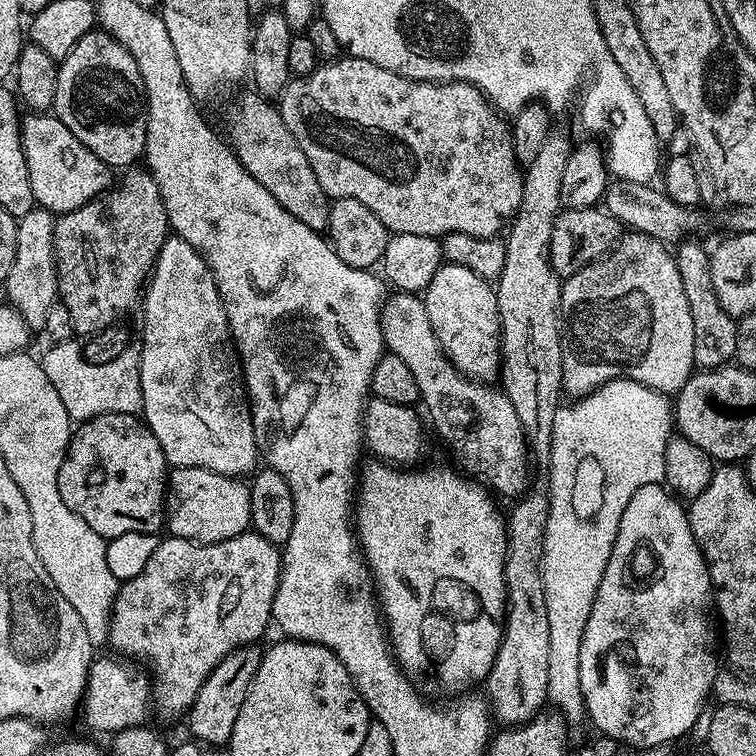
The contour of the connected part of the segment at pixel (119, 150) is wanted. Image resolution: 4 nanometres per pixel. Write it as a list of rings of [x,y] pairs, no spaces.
[[[87,32],[74,50],[59,61],[54,115],[86,150],[98,154],[109,168],[127,170],[133,167],[144,155],[148,133],[148,105],[134,54],[108,32]]]

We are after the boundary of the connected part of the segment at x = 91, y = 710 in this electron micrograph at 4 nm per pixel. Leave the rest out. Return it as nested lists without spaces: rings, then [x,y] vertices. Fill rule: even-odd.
[[[97,655],[88,668],[88,686],[84,689],[82,716],[96,732],[115,734],[123,728],[143,725],[150,712],[152,684],[147,671],[128,658]]]

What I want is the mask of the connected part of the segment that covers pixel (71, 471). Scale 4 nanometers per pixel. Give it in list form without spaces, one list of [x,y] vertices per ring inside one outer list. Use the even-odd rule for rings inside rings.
[[[98,414],[73,431],[62,470],[58,470],[58,490],[62,493],[62,502],[66,502],[66,506],[70,506],[70,510],[105,541],[131,532],[159,533],[166,524],[164,497],[169,471],[170,465],[162,454],[162,446],[158,446],[158,438],[154,438],[139,415]]]

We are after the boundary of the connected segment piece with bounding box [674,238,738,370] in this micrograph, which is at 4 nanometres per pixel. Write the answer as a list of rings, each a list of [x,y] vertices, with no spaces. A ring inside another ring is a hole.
[[[688,238],[677,243],[674,248],[678,274],[682,278],[682,290],[686,290],[686,302],[690,302],[690,318],[694,318],[694,365],[700,370],[711,370],[731,365],[736,359],[734,346],[738,342],[736,333],[737,317],[726,314],[718,296],[714,294],[714,284],[710,282],[710,252],[706,247]]]

